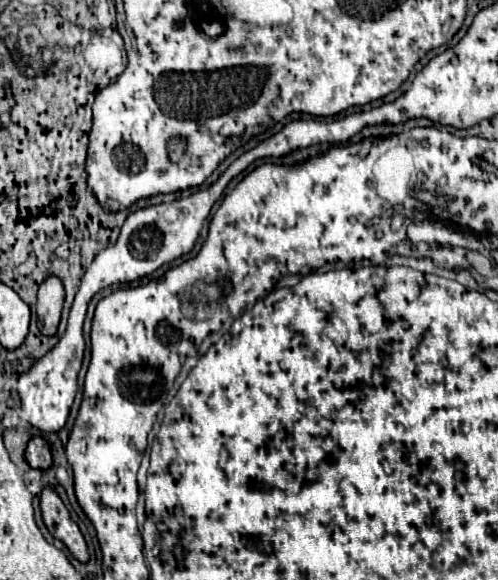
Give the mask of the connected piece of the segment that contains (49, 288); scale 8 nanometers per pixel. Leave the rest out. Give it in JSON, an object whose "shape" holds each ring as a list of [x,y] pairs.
{"shape":[[[55,275],[47,277],[41,283],[39,293],[37,293],[37,317],[41,323],[43,335],[57,333],[57,325],[59,325],[61,309],[63,309],[63,299],[65,299],[63,283]]]}

